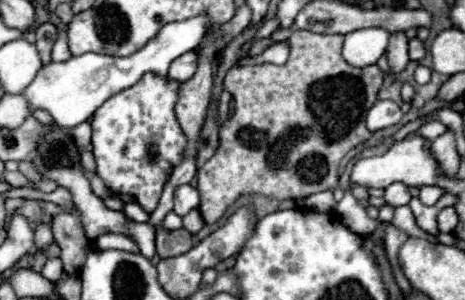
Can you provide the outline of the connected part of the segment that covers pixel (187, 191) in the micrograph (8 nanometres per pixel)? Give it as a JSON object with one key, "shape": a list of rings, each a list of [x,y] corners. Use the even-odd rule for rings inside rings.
{"shape":[[[184,184],[178,186],[178,190],[174,190],[173,211],[180,217],[185,216],[192,208],[198,208],[198,204],[200,204],[200,196],[197,188]]]}

